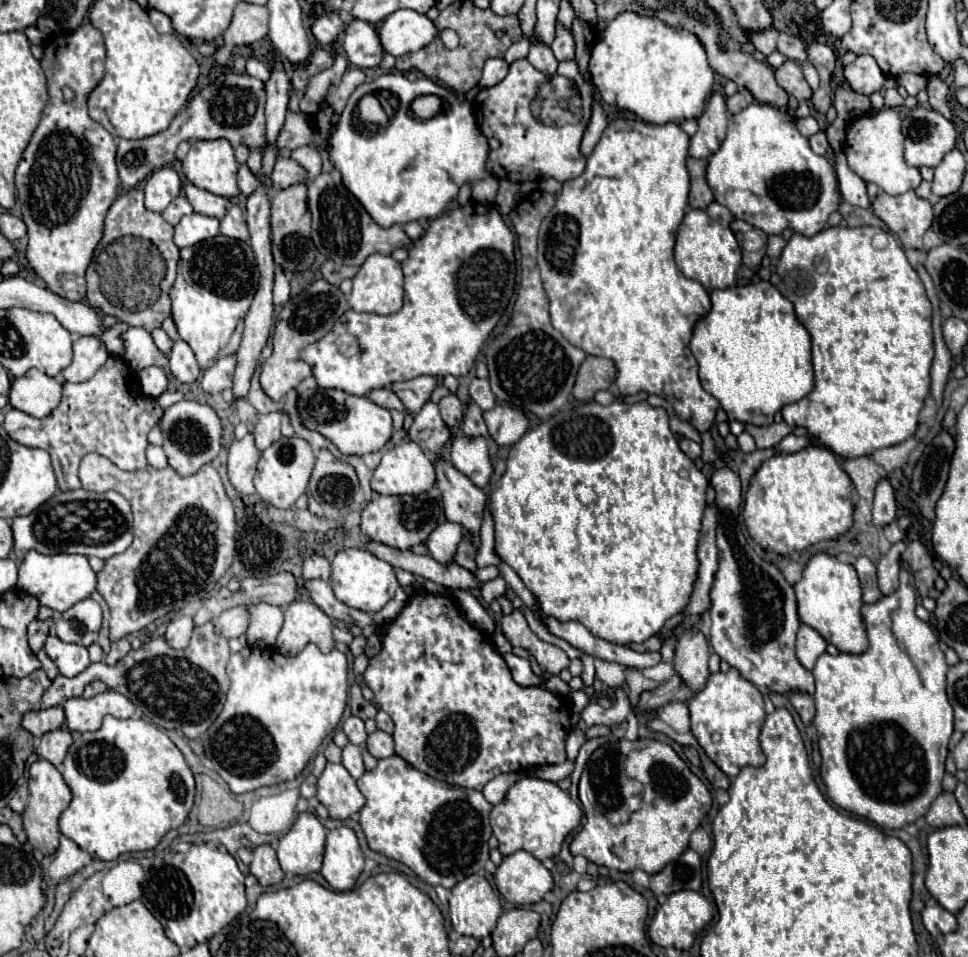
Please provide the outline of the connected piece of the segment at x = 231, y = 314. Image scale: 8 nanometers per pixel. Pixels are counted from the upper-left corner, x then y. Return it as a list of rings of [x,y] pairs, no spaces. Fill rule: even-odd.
[[[217,234],[181,250],[177,278],[169,290],[173,302],[173,320],[179,336],[193,348],[203,370],[209,368],[223,350],[225,354],[237,352],[243,334],[243,318],[255,296],[257,280],[259,272],[255,256],[251,246],[241,240]]]

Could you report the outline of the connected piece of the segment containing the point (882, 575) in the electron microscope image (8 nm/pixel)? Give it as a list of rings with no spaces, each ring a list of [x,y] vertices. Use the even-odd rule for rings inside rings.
[[[900,541],[894,544],[888,554],[885,554],[877,562],[877,578],[879,578],[879,590],[887,596],[897,590],[899,584],[899,562],[901,554],[905,551],[906,544]]]

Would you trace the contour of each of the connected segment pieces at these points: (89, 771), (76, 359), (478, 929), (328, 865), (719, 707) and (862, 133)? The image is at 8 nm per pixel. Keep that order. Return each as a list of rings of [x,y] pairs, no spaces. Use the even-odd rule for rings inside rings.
[[[105,716],[99,730],[75,734],[63,762],[63,778],[73,792],[73,800],[59,816],[59,830],[77,842],[81,850],[99,860],[115,860],[125,852],[155,848],[169,830],[179,828],[185,822],[195,798],[195,780],[181,750],[163,730],[141,718],[119,720]]]
[[[79,336],[73,342],[73,362],[61,372],[67,382],[89,380],[109,358],[105,344],[97,336]]]
[[[471,874],[451,890],[451,924],[457,934],[477,940],[489,936],[501,914],[501,902],[485,876]]]
[[[349,826],[327,832],[325,860],[321,874],[335,890],[351,890],[363,870],[363,852],[359,840]]]
[[[731,668],[729,672],[711,674],[707,686],[689,702],[691,732],[697,738],[705,754],[727,774],[737,776],[745,766],[765,764],[763,750],[759,746],[759,732],[765,720],[761,692],[741,674]]]
[[[883,108],[875,114],[865,114],[861,118],[855,118],[847,128],[845,154],[849,168],[863,182],[875,182],[887,194],[905,194],[907,190],[915,190],[921,184],[919,170],[907,166],[903,160],[903,134],[897,110]]]

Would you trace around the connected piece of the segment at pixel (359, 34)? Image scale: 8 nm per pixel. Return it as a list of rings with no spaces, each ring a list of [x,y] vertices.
[[[353,20],[351,24],[347,24],[343,50],[347,60],[359,68],[373,68],[381,62],[383,56],[375,28],[363,20]]]

